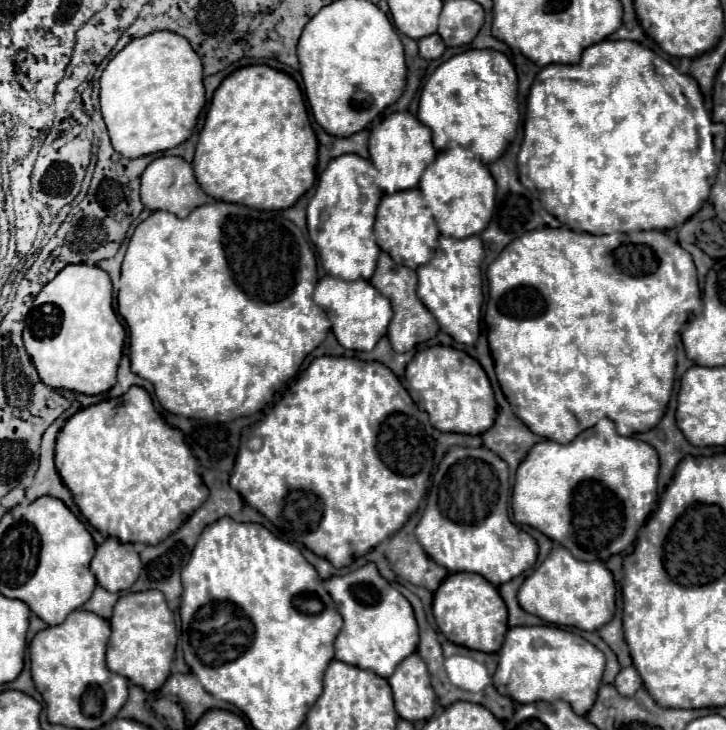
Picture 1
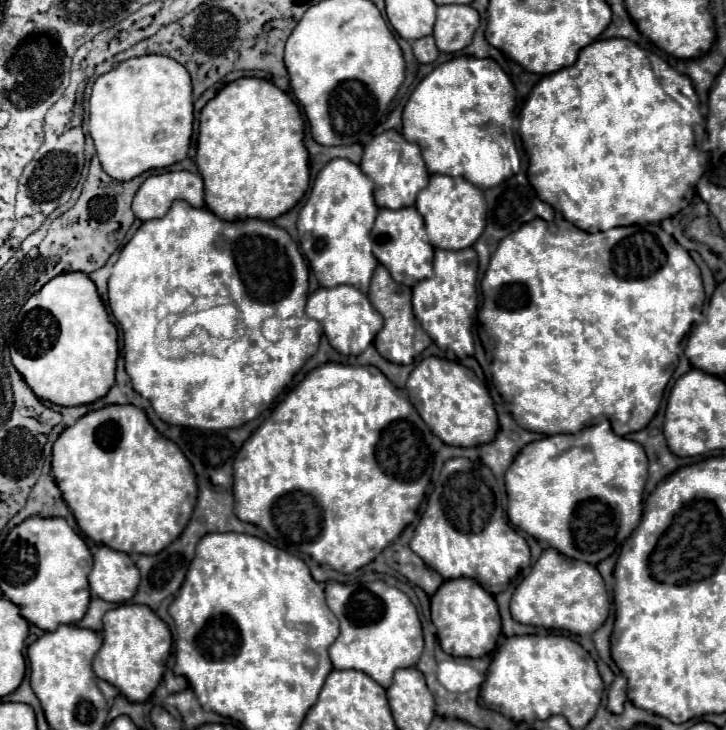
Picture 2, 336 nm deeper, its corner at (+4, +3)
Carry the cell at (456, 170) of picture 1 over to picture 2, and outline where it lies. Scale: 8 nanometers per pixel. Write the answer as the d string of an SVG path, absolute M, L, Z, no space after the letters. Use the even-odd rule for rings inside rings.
M431 174L427 188L417 196L415 208L425 220L425 230L431 246L443 250L461 250L475 244L486 225L486 202L483 190L461 176Z

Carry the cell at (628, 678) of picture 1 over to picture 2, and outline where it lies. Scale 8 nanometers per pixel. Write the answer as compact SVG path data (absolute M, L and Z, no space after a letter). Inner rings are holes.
M615 676L611 688L609 688L609 702L607 702L607 708L613 712L613 714L621 714L623 712L623 704L627 700L625 696L625 690L627 690L627 680L625 676Z

